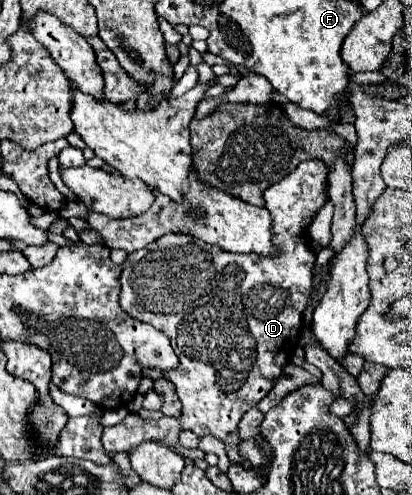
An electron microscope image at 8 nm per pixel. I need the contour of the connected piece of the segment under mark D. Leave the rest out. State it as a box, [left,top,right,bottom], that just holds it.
[103,159,327,467]

